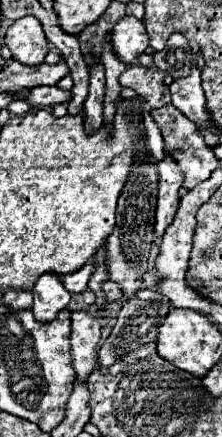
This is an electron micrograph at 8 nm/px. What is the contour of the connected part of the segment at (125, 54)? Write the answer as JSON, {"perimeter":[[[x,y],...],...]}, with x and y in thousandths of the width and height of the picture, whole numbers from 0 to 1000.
{"perimeter":[[[554,37],[500,69],[491,101],[554,146],[590,146],[671,105],[653,55],[608,37]]]}

